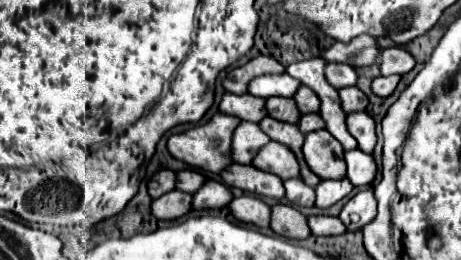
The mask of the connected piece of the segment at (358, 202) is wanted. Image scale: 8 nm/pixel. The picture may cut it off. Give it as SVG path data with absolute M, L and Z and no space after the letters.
M370 189L354 195L340 213L340 219L348 227L348 231L362 229L370 221L374 221L374 217L376 217L376 197Z

